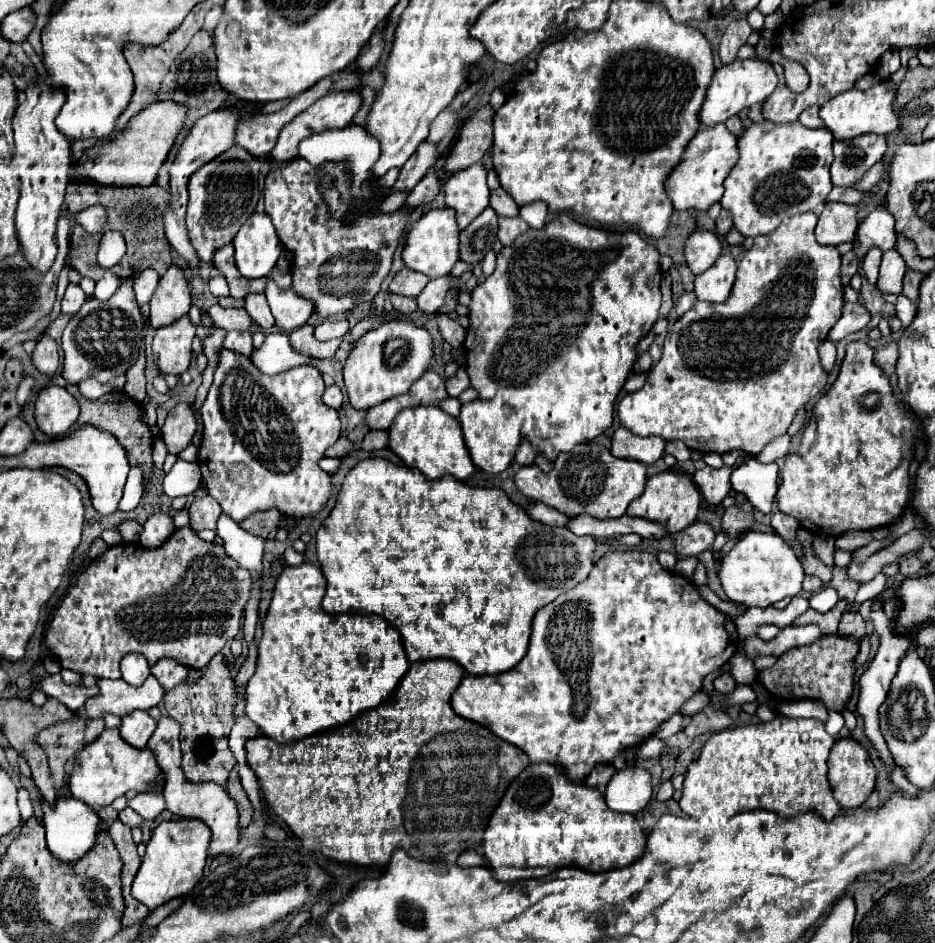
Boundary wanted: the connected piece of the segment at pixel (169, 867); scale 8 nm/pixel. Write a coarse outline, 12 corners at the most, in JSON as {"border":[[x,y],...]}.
{"border":[[159,823],[131,895],[153,911],[203,877],[211,831]]}

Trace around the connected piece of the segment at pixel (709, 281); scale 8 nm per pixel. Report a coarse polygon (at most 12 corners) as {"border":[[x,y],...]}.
{"border":[[721,255],[695,279],[699,301],[721,303],[729,297],[737,261]]}

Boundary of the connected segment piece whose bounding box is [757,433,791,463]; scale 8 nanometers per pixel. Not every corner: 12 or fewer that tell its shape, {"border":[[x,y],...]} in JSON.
{"border":[[791,437],[773,441],[757,455],[761,463],[773,463],[787,457]]}

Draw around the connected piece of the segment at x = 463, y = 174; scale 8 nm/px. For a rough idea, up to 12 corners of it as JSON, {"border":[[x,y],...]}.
{"border":[[483,163],[443,185],[447,207],[465,229],[489,205]]}

